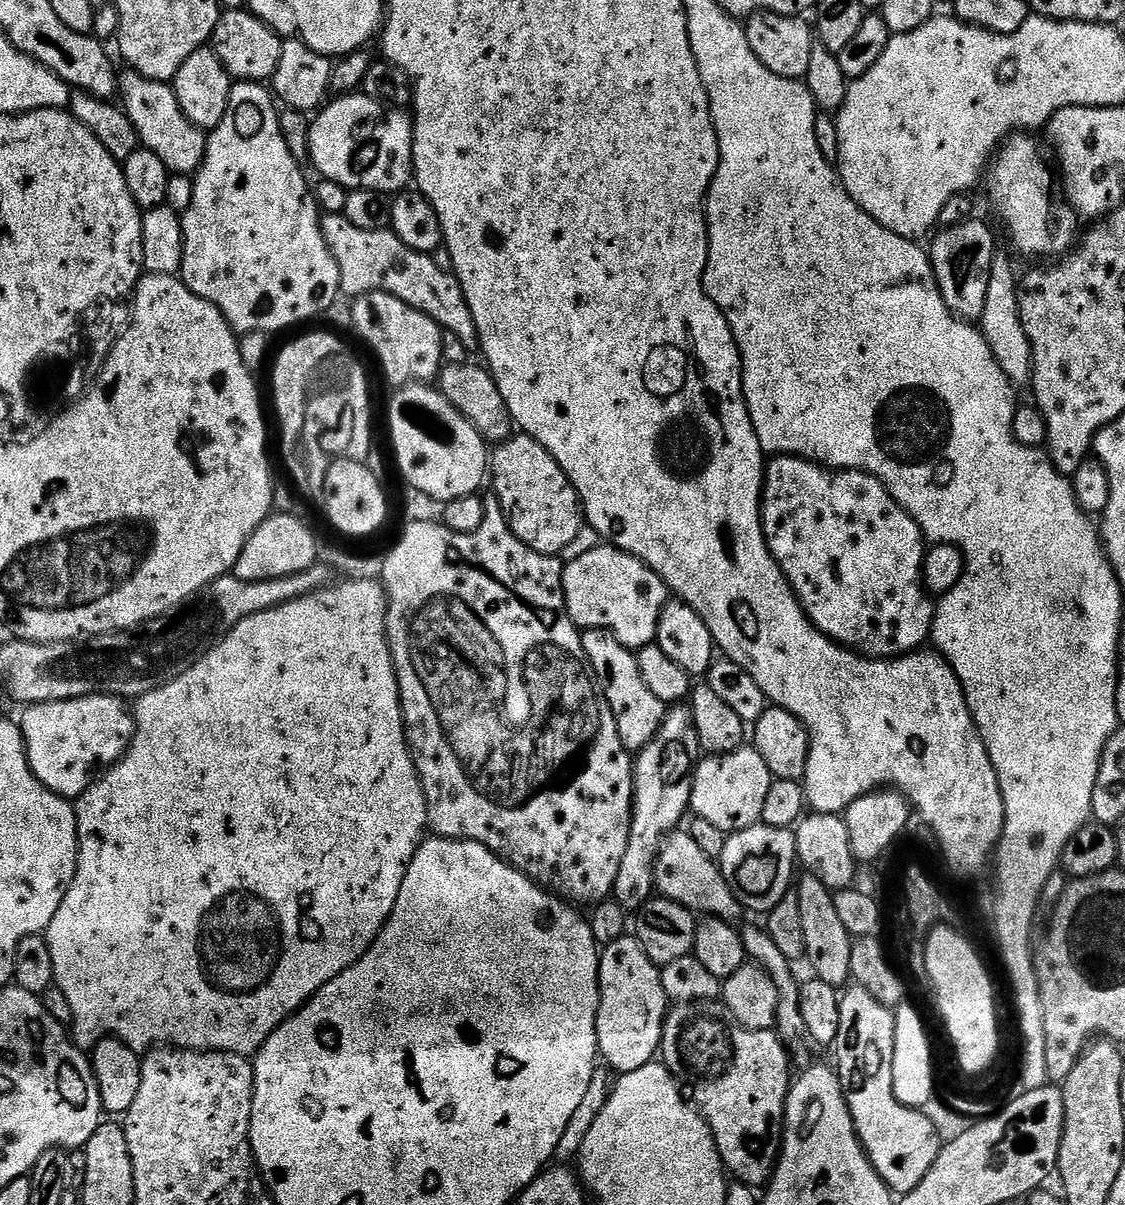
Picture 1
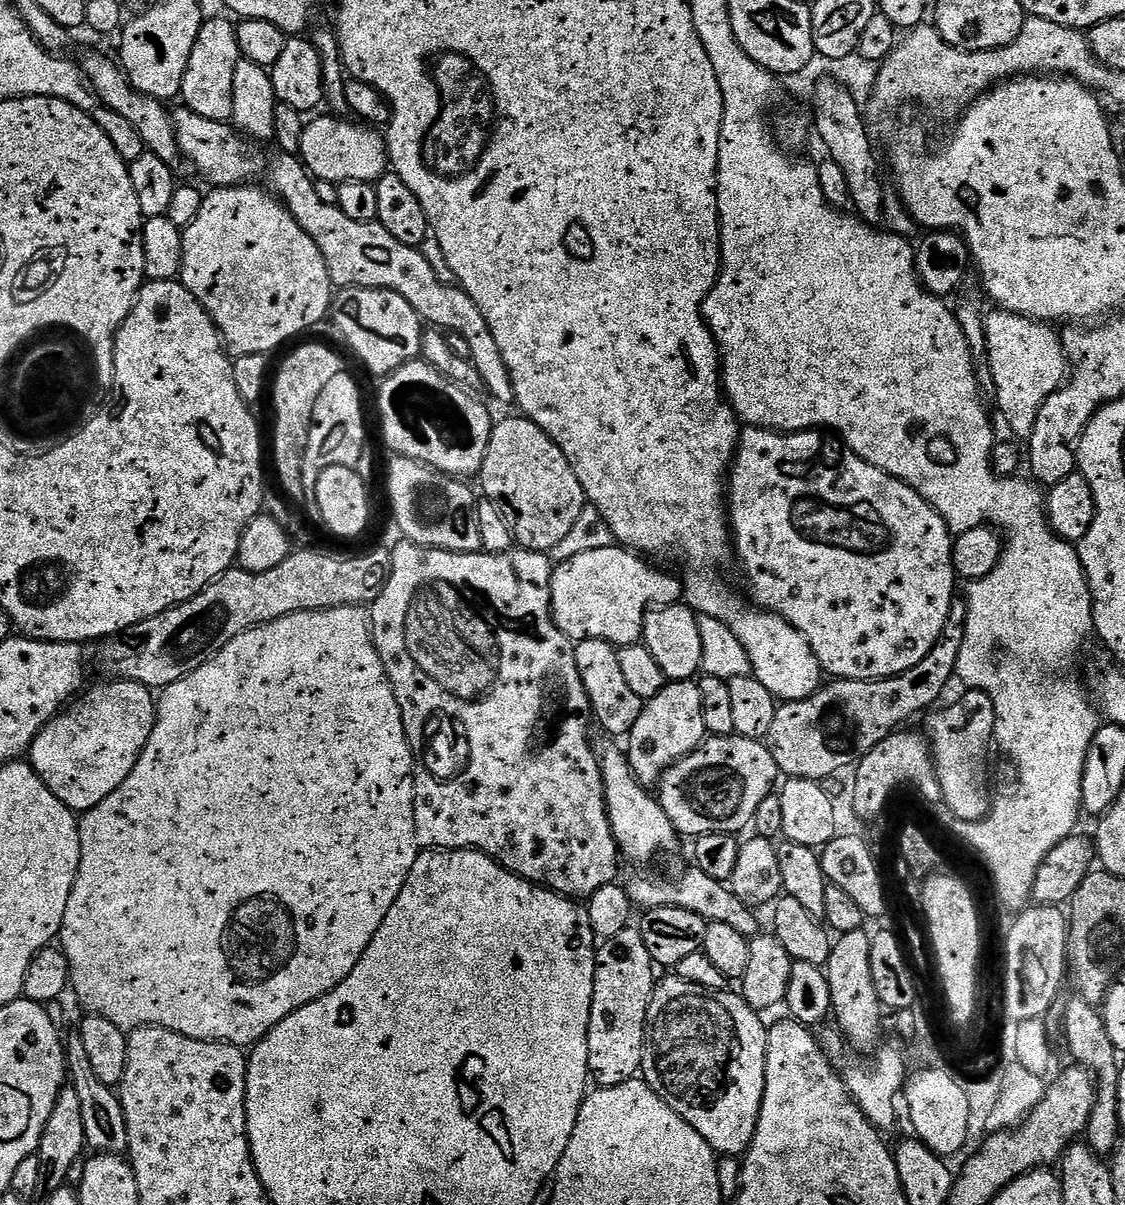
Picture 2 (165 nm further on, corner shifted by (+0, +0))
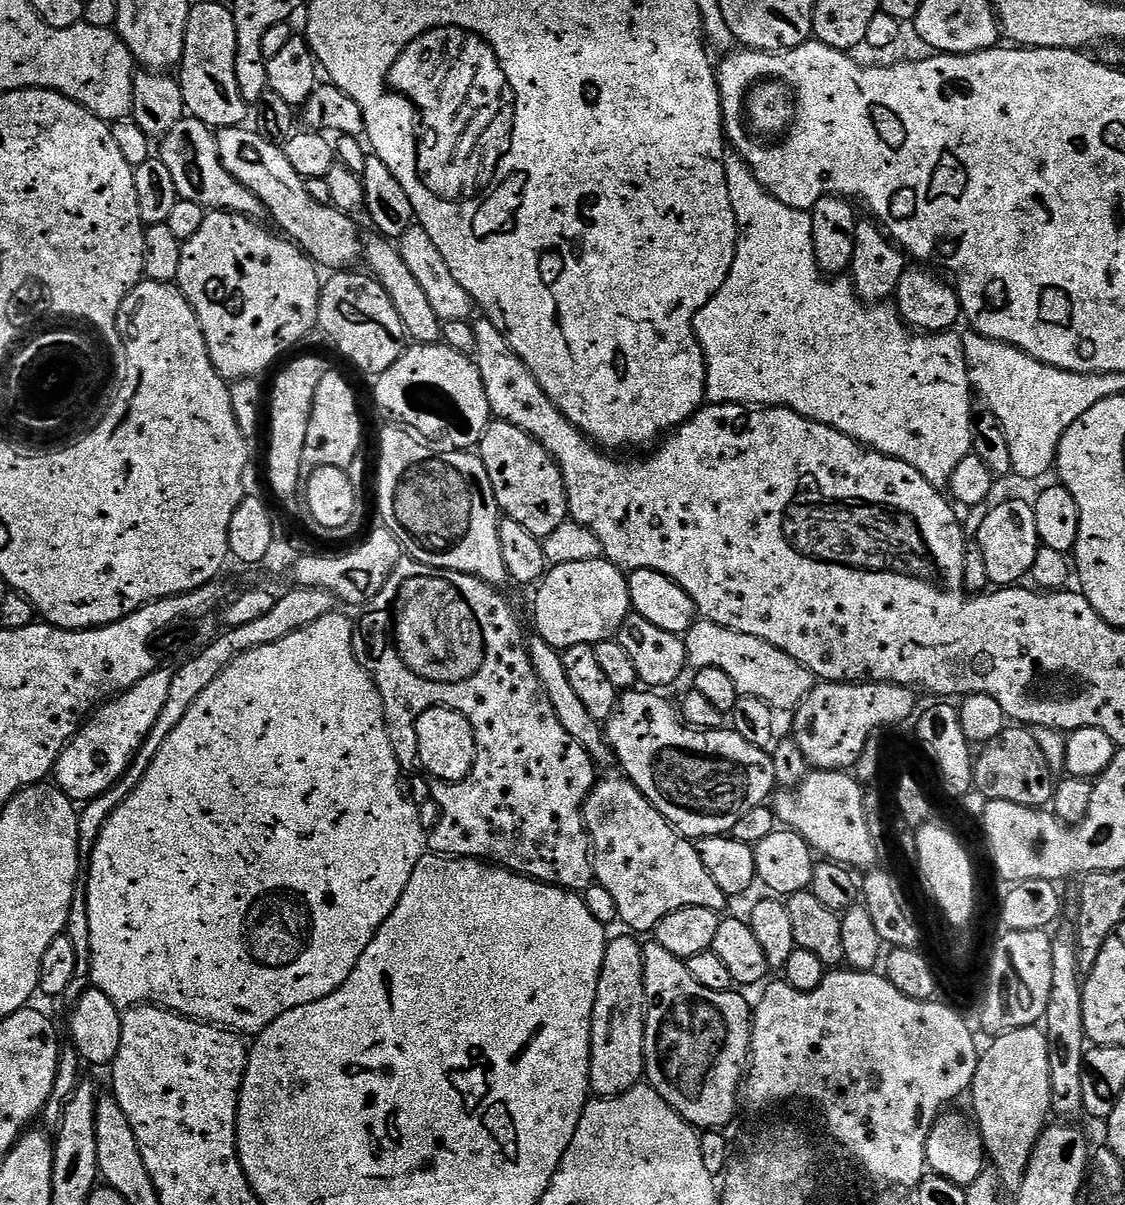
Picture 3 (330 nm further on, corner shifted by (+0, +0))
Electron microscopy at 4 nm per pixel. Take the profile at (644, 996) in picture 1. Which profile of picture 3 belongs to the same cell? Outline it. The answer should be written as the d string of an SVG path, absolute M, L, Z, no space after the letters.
M624 934L628 936L620 936L609 939L608 949L604 955L602 962L602 974L598 978L598 990L596 991L596 1001L594 1002L594 1010L592 1011L592 1065L590 1066L590 1078L592 1083L590 1085L591 1091L597 1097L607 1098L610 1096L620 1096L623 1092L628 1092L635 1088L637 1084L641 1083L642 1077L645 1075L644 1071L644 1017L646 1009L644 1007L644 944L641 943L635 935Z

